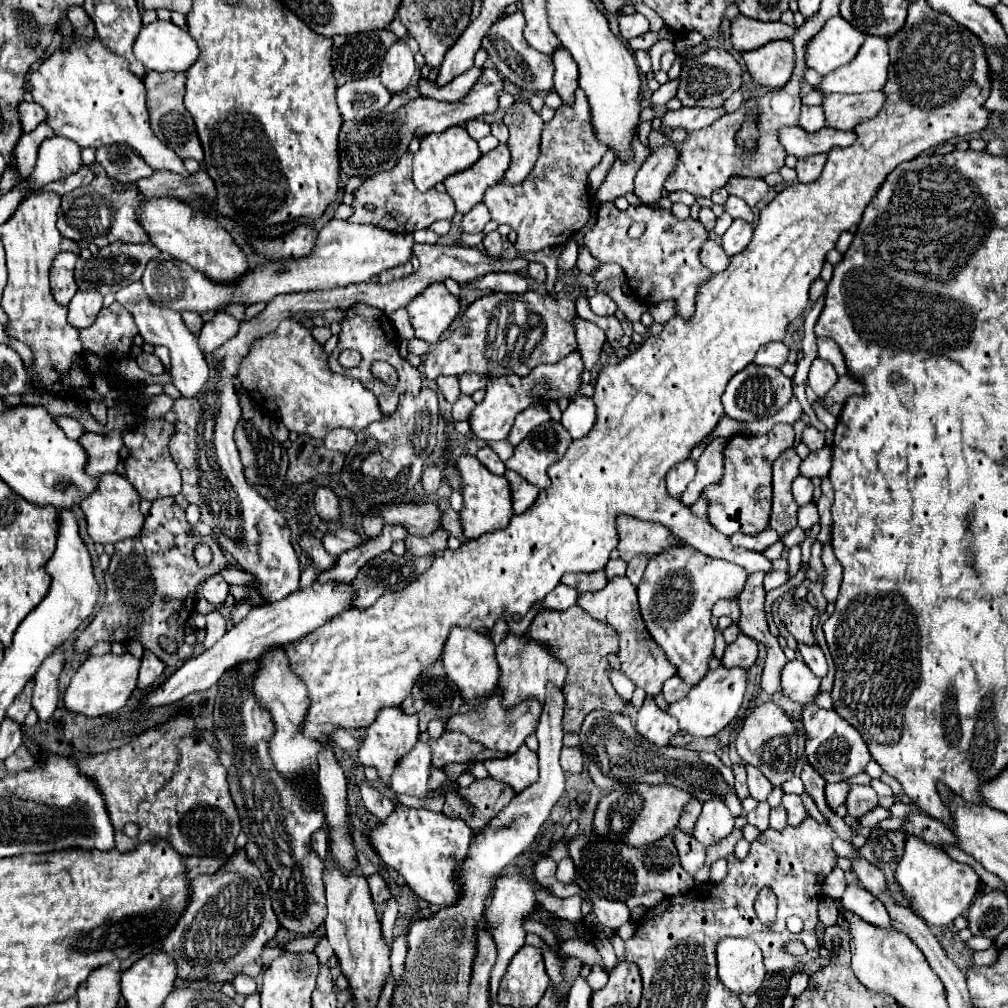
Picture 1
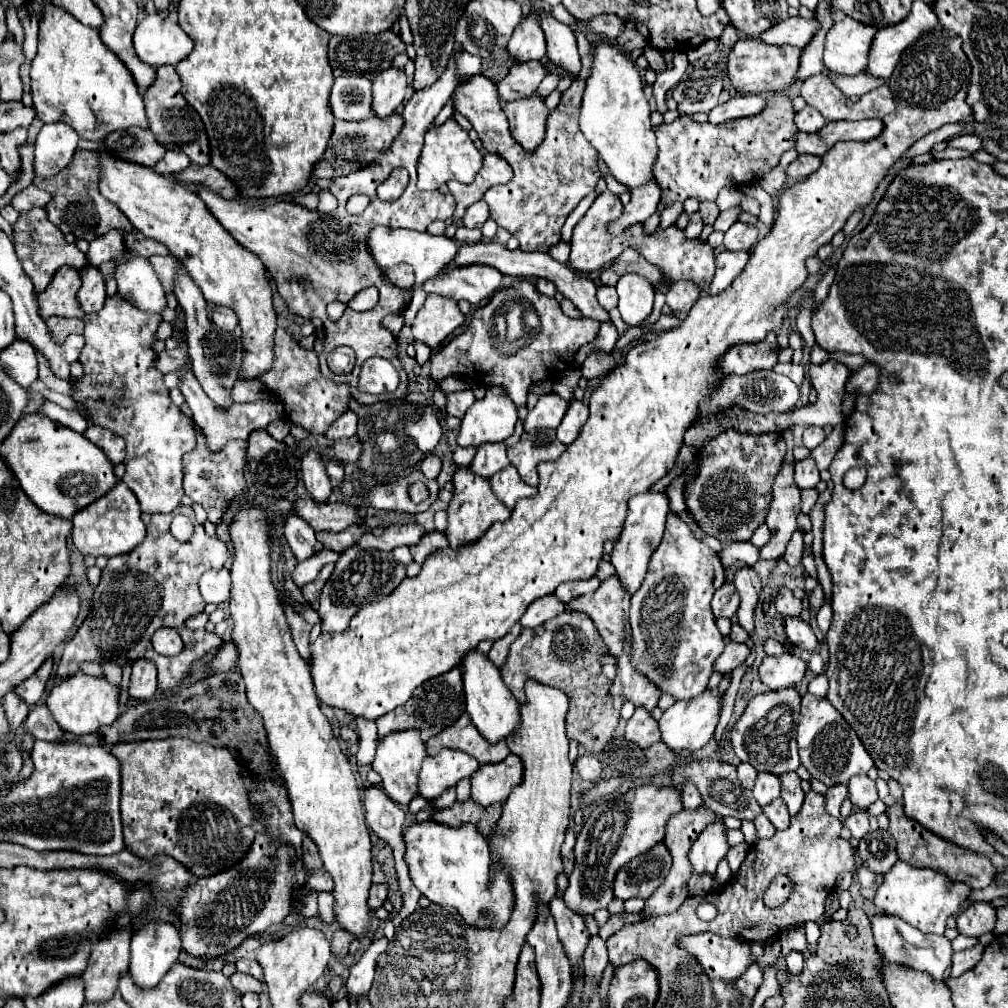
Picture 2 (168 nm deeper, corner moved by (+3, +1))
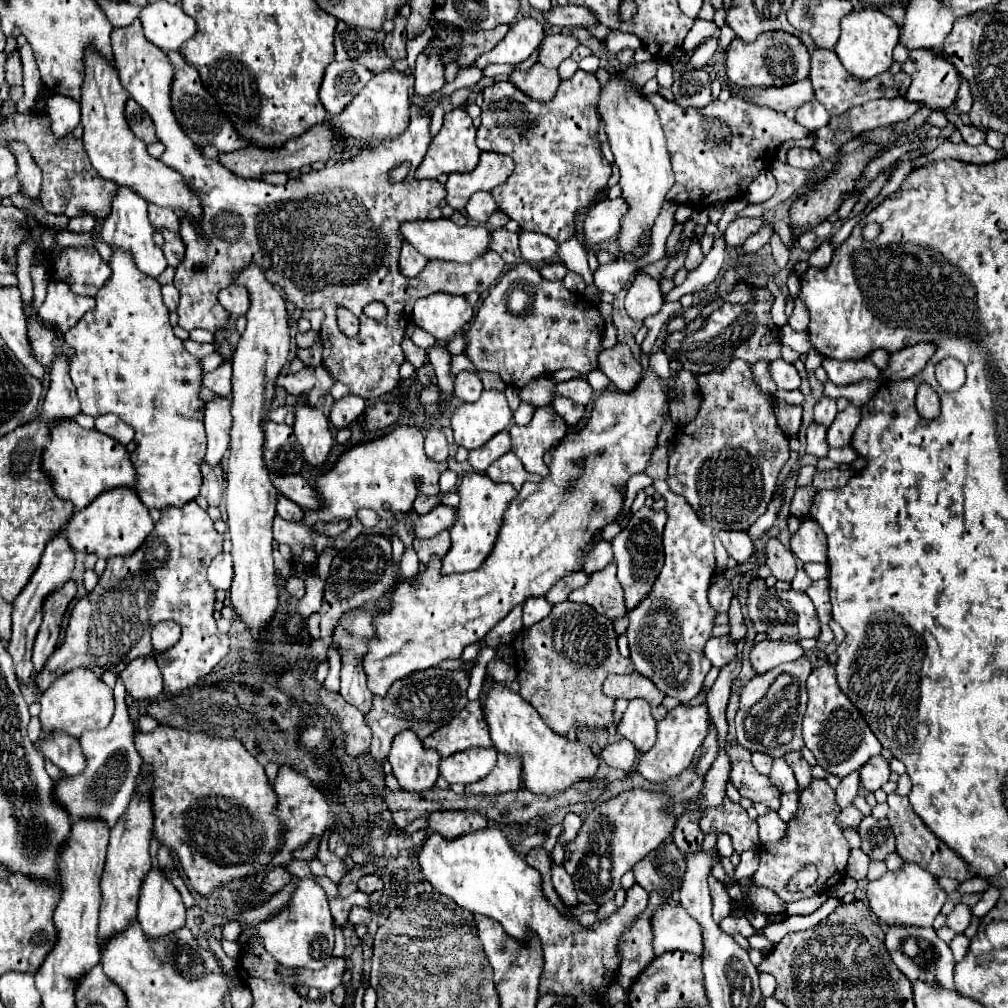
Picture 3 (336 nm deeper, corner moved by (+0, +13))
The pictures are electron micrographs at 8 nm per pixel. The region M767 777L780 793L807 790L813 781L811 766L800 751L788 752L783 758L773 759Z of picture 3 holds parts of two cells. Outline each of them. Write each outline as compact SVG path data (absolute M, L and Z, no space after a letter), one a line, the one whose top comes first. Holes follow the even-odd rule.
M800 751L788 752L788 755L784 755L783 758L793 770L798 785L798 791L807 790L808 786L810 786L810 783L813 781L813 777L811 766L802 757L802 753L800 753Z
M784 758L773 759L773 764L767 777L780 793L798 791L793 770L788 766Z

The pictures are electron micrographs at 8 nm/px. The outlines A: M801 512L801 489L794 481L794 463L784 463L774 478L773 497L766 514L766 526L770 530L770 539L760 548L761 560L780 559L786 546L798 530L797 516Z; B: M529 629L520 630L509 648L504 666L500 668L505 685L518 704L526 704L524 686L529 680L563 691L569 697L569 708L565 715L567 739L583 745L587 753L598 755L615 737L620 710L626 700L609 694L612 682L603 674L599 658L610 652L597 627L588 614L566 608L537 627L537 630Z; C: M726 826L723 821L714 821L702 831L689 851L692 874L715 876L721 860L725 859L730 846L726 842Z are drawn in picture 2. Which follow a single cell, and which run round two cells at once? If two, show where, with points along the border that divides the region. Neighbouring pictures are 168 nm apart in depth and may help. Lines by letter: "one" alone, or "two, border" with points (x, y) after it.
A: one
B: one
C: one

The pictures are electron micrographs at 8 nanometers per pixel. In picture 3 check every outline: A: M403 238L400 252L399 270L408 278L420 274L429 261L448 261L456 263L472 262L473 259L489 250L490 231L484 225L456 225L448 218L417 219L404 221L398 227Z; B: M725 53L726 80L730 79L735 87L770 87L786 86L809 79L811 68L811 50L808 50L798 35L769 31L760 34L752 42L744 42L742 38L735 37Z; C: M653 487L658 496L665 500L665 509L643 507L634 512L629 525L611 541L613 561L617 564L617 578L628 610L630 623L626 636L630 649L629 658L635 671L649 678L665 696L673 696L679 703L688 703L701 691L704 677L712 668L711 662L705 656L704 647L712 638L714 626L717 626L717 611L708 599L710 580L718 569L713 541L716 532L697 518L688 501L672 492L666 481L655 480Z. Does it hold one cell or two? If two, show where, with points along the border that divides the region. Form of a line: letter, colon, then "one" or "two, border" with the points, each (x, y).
A: two, border (403, 241), (410, 244), (429, 260)
B: one
C: two, border (665, 509), (667, 517), (662, 530), (663, 564), (648, 592), (628, 611)

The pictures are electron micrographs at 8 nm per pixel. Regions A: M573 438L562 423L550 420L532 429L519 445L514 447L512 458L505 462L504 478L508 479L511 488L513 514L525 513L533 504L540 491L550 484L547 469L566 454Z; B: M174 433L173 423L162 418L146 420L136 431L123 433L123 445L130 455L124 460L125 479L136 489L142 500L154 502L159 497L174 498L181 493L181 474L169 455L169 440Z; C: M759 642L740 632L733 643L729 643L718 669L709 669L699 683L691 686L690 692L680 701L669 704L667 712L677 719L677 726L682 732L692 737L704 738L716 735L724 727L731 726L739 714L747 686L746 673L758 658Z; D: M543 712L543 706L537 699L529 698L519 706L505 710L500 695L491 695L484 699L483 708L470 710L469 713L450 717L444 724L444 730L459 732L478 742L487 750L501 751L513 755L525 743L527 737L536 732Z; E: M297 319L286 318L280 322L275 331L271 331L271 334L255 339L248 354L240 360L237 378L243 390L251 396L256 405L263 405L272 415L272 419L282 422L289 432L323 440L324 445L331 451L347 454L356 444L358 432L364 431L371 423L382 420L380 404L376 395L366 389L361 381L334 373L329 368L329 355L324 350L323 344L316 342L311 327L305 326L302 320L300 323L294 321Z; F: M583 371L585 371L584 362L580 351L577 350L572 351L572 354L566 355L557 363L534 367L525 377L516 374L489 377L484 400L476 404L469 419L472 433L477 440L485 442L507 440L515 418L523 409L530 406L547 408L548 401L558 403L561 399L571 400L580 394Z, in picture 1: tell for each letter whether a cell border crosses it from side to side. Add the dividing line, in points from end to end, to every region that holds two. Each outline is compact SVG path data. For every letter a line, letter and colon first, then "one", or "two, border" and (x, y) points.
A: two, border (506, 468), (509, 467), (515, 470), (541, 489)
B: one
C: two, border (722, 663), (725, 667), (741, 666), (747, 668)
D: one
E: two, border (355, 434), (347, 428), (339, 427), (333, 429), (322, 439)
F: one

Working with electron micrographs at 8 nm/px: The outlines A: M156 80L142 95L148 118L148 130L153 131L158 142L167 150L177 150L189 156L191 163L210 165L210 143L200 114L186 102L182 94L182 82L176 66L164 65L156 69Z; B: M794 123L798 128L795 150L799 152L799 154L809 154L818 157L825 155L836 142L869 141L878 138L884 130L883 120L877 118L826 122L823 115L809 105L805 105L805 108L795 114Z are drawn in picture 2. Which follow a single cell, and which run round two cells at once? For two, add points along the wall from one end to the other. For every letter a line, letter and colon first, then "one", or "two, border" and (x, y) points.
A: one
B: two, border (826, 122), (815, 132), (798, 131)

